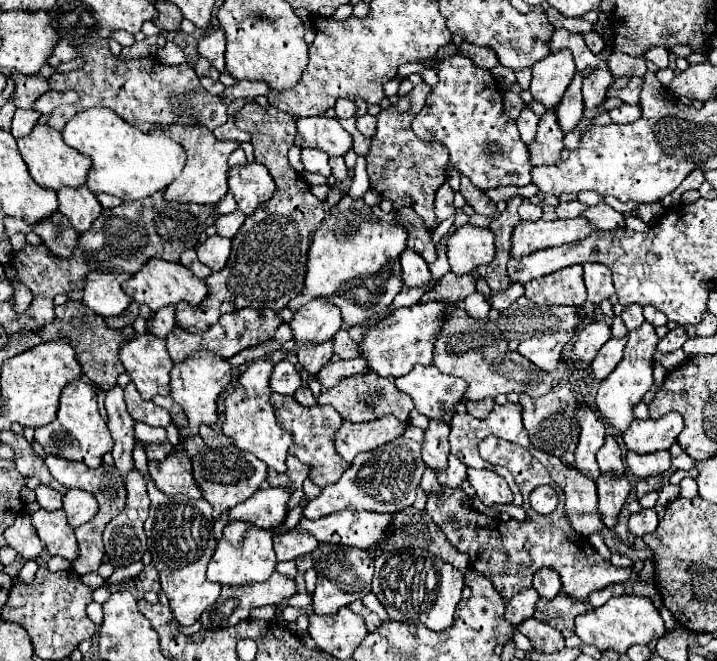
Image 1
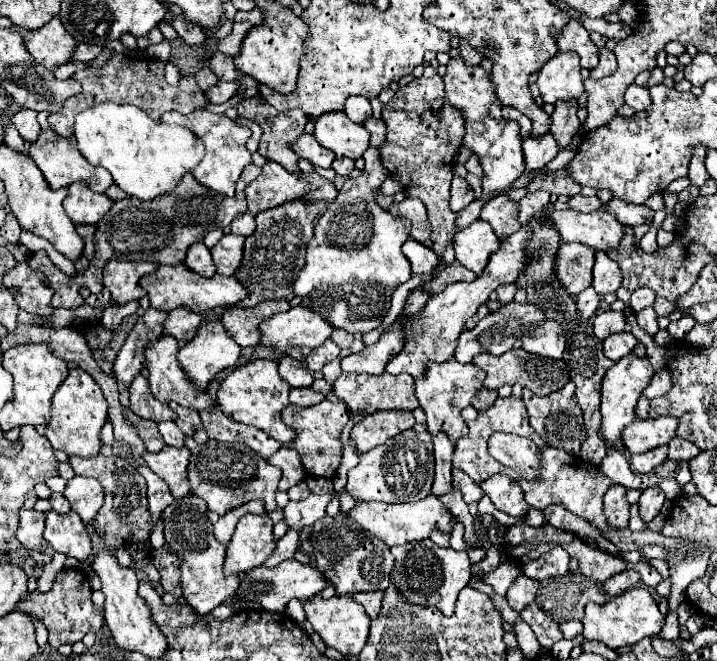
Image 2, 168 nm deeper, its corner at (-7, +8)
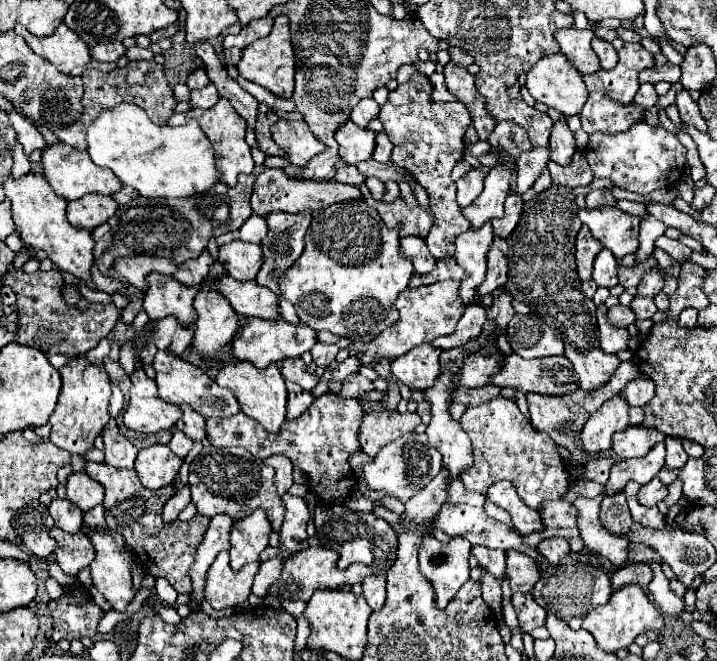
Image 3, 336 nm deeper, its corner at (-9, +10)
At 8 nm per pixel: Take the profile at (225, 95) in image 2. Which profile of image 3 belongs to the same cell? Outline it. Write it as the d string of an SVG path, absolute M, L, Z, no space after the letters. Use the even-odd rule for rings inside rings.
M207 84L201 90L191 90L191 98L189 98L193 108L203 108L203 110L211 108L217 100L219 100L219 94L217 94L215 84Z

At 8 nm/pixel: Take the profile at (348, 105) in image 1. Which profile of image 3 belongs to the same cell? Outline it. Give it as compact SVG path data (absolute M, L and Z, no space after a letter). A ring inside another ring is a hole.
M363 98L363 100L353 108L351 120L353 120L359 128L363 128L363 126L367 126L373 118L377 118L377 114L379 114L379 104L377 104L373 98Z

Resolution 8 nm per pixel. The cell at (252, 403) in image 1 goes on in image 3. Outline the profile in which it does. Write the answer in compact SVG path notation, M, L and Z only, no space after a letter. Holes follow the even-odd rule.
M233 362L233 364L227 364L219 370L215 382L219 386L225 386L225 388L231 388L241 404L241 410L257 420L267 432L279 432L281 424L285 422L285 406L287 406L287 388L285 388L285 380L279 372L279 368L275 364L267 366L265 370L259 370L255 368L253 364L249 362Z

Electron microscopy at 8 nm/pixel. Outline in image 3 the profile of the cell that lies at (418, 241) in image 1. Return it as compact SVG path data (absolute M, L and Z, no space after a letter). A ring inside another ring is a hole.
M401 198L395 200L395 204L387 204L387 202L375 202L375 200L367 200L383 218L383 222L387 226L391 226L391 214L399 214L397 222L393 226L399 226L399 236L419 236L425 238L433 226L433 218L429 214L427 206L407 206Z

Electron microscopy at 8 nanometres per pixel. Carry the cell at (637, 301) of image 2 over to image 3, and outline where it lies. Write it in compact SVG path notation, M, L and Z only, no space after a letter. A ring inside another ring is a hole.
M655 268L643 274L639 286L637 286L637 294L639 296L657 296L663 290L663 270Z

